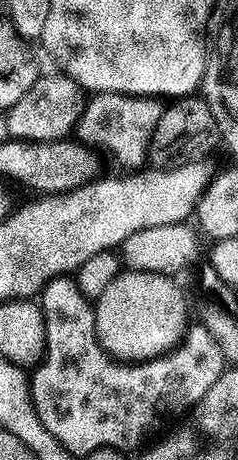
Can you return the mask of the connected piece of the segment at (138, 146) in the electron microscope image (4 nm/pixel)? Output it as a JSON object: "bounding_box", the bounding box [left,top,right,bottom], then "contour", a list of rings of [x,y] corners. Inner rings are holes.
{"bounding_box":[75,93,162,172],"contour":[[[94,93],[85,103],[85,110],[81,113],[75,127],[75,134],[82,138],[89,146],[97,150],[106,150],[119,165],[122,171],[136,172],[146,165],[149,157],[149,141],[155,132],[155,124],[162,112],[162,105],[150,98],[138,98],[128,94],[98,94]]]}

